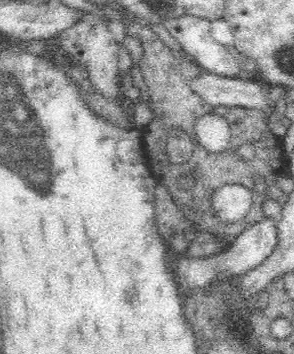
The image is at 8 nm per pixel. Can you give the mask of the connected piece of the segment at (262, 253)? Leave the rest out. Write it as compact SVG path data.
M266 217L262 221L252 223L246 227L240 237L230 245L226 253L204 257L204 259L178 259L174 263L174 273L176 273L176 283L180 285L182 293L188 291L188 287L210 287L210 285L220 285L222 281L228 281L230 277L238 277L244 273L250 273L254 267L262 265L278 247L278 227L276 219Z

